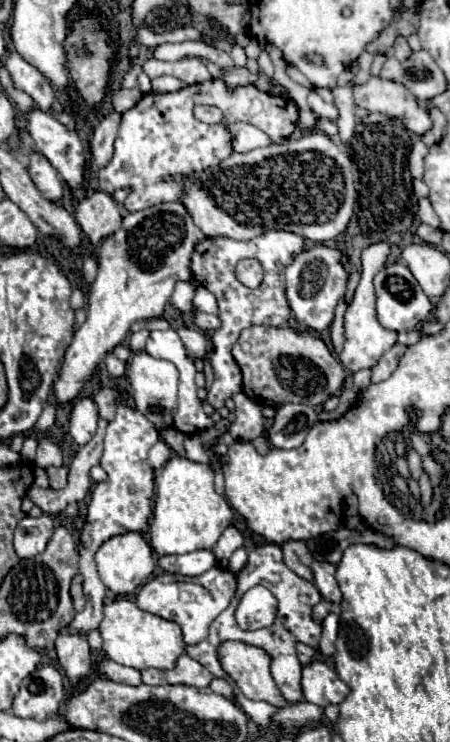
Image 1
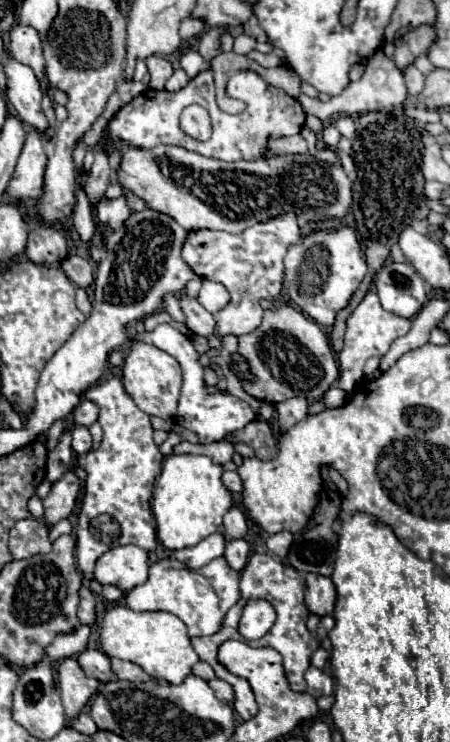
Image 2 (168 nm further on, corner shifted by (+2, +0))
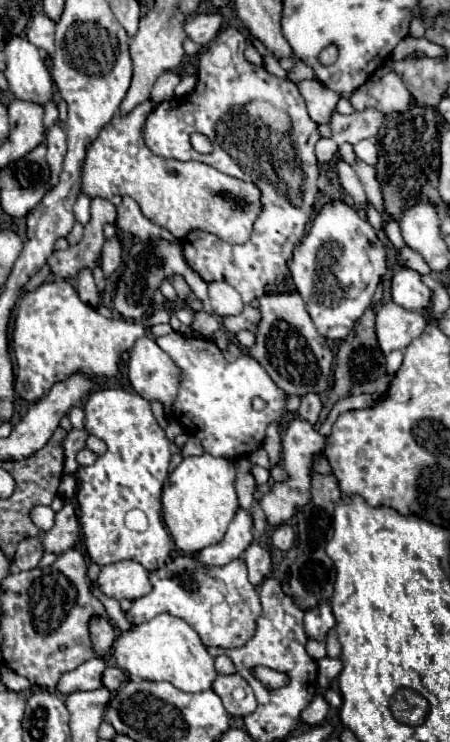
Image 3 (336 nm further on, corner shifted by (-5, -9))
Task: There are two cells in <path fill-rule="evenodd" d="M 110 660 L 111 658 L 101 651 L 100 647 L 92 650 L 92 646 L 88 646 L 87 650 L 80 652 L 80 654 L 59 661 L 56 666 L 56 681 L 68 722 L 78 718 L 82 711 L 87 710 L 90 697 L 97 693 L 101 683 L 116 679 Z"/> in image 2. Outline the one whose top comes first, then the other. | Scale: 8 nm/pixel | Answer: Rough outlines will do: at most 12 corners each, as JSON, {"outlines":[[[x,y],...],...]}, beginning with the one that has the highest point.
{"outlines":[[[100,647],[74,656],[87,678],[113,681],[111,658]],[[74,656],[59,661],[56,681],[68,722],[87,710],[99,680]]]}

